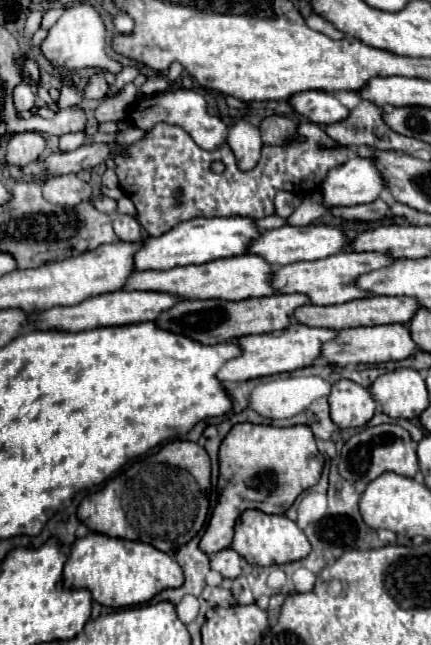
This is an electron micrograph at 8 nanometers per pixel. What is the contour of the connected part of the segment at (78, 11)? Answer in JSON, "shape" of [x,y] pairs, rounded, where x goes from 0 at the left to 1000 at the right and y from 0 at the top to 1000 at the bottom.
{"shape":[[[179,3],[160,9],[132,31],[132,37],[114,47],[114,56],[95,68],[95,81],[104,90],[123,96],[123,102],[151,102],[165,109],[244,105],[262,115],[276,115],[271,96],[253,93],[253,87],[244,84],[244,71],[248,71],[248,43],[234,19],[202,3]]]}

